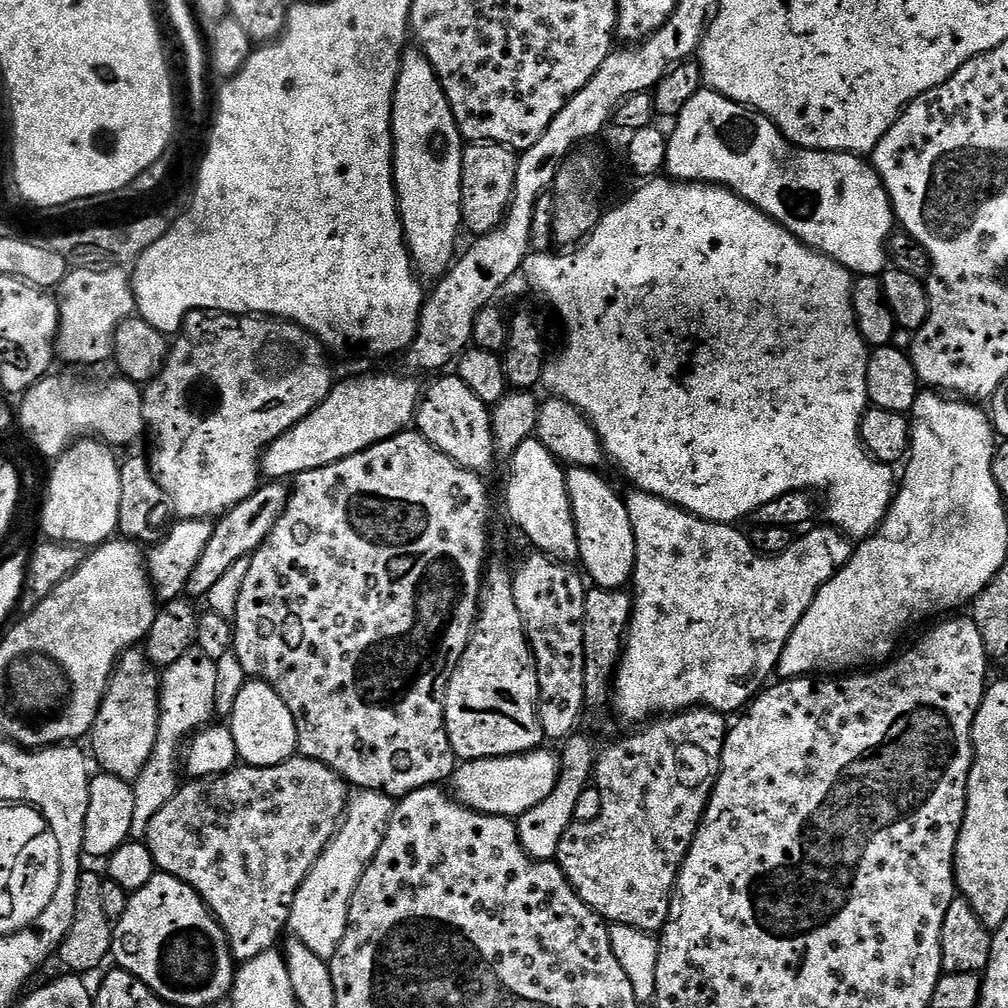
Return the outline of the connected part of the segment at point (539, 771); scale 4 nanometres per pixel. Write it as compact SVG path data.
M533 750L518 756L495 756L485 760L466 760L457 767L451 781L456 787L454 796L465 808L485 812L487 816L519 818L538 802L542 802L554 790L560 777L560 761L557 753Z

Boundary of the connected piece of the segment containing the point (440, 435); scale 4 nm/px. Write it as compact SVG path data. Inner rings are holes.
M458 374L443 376L437 377L438 380L425 389L414 421L416 430L456 464L472 472L487 473L486 470L496 462L491 409L462 382Z

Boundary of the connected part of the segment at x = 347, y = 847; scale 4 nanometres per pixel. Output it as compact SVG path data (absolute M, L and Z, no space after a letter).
M361 791L353 795L336 837L326 846L318 862L314 862L310 874L306 874L294 898L287 931L295 939L306 942L306 946L310 946L318 958L331 961L334 950L338 950L346 934L354 890L370 866L374 854L378 854L378 846L382 846L393 807L393 797L387 796L385 792Z

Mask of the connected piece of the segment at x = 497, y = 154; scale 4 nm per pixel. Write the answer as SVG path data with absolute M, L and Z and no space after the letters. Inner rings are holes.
M472 142L464 149L462 158L462 218L463 227L476 236L493 232L500 225L512 199L517 153L502 144Z

